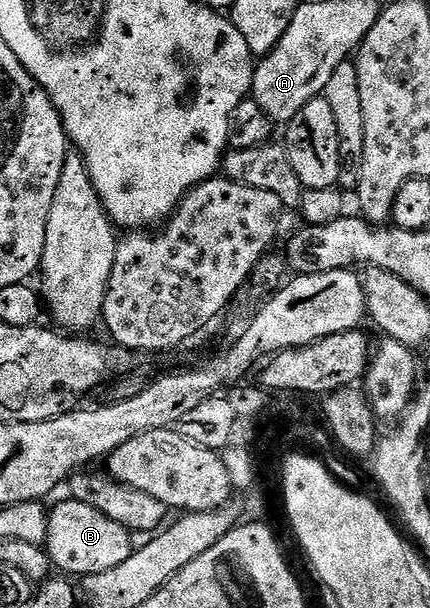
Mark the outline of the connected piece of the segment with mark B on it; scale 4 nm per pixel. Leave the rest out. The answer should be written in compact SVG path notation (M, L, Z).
M73 498L65 499L55 508L49 509L48 538L44 545L50 556L51 565L57 571L58 568L62 571L59 573L70 578L104 574L104 570L112 570L130 557L132 533L129 530L120 526L120 522L114 522L112 518L108 518L108 514L100 514L100 510L84 502Z

